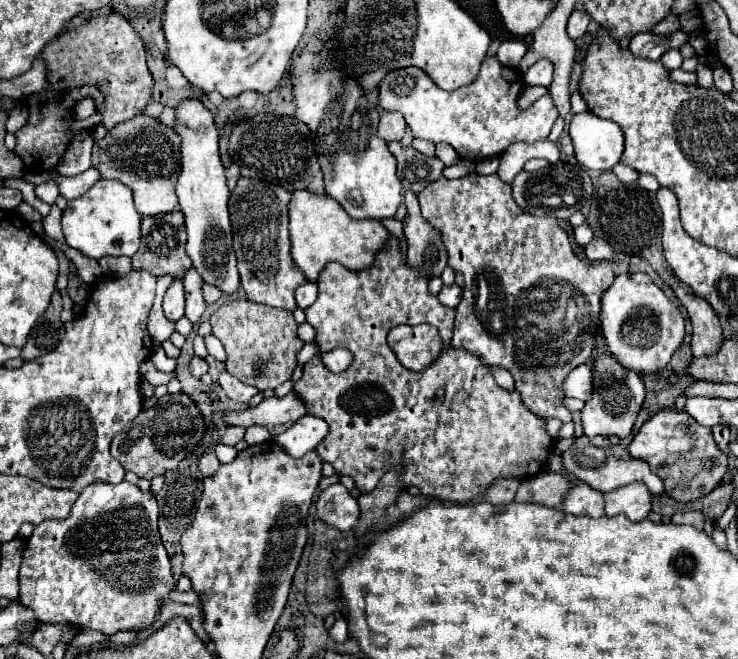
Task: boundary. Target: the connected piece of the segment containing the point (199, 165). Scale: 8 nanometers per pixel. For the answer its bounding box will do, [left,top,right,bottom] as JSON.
[176,100,240,296]

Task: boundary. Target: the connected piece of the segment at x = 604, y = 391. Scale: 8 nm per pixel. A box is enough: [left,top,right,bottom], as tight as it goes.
[582,352,644,438]

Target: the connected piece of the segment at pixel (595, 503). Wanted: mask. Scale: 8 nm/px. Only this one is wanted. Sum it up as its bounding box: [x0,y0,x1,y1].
[562,482,604,518]

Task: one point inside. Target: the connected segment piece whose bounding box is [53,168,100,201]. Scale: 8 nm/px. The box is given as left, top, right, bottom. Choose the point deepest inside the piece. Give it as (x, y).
(73, 187)

